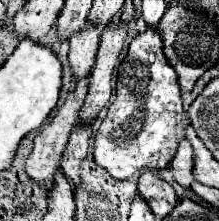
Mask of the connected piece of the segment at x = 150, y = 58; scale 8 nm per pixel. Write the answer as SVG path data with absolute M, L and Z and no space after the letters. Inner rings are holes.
M149 27L131 41L129 51L119 65L117 97L109 105L107 117L95 135L95 163L113 179L129 179L139 171L165 169L175 157L179 141L185 139L183 129L187 123L177 73L163 55L161 37Z

